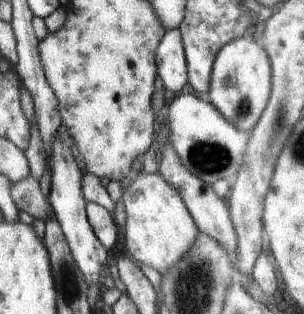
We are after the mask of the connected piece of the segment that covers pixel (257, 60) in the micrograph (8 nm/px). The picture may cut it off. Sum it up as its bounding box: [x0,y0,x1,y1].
[210,37,272,132]

